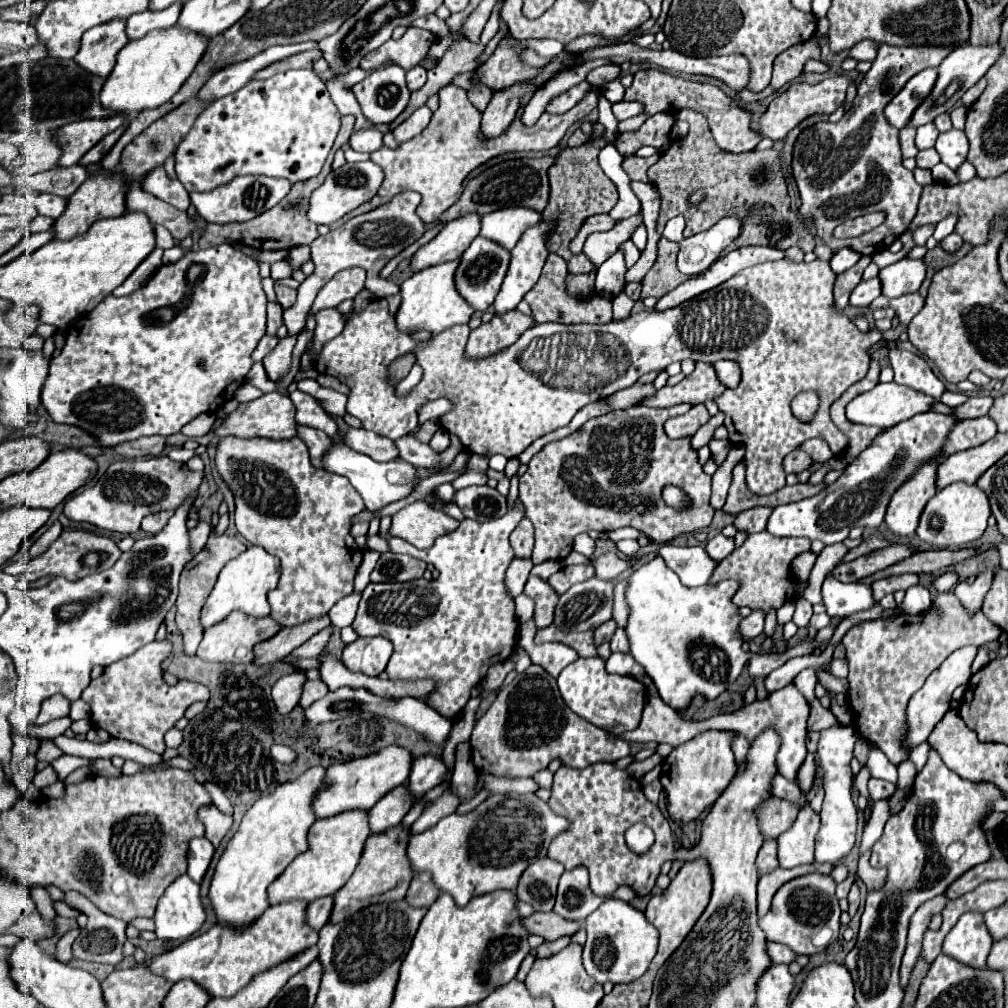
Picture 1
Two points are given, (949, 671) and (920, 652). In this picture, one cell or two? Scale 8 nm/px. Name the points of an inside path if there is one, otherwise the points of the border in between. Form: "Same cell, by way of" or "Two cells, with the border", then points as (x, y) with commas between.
Two cells, with the border (907, 739), (907, 707), (910, 698), (922, 688), (930, 674), (935, 672), (950, 654), (964, 646), (974, 645), (979, 647)

